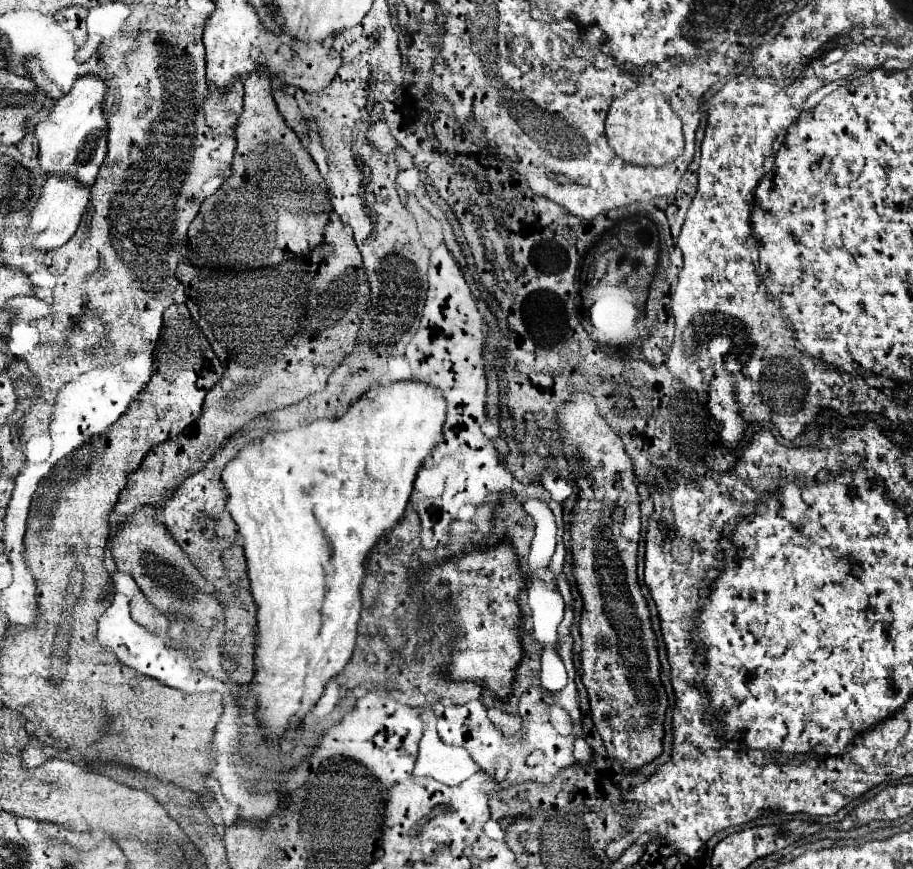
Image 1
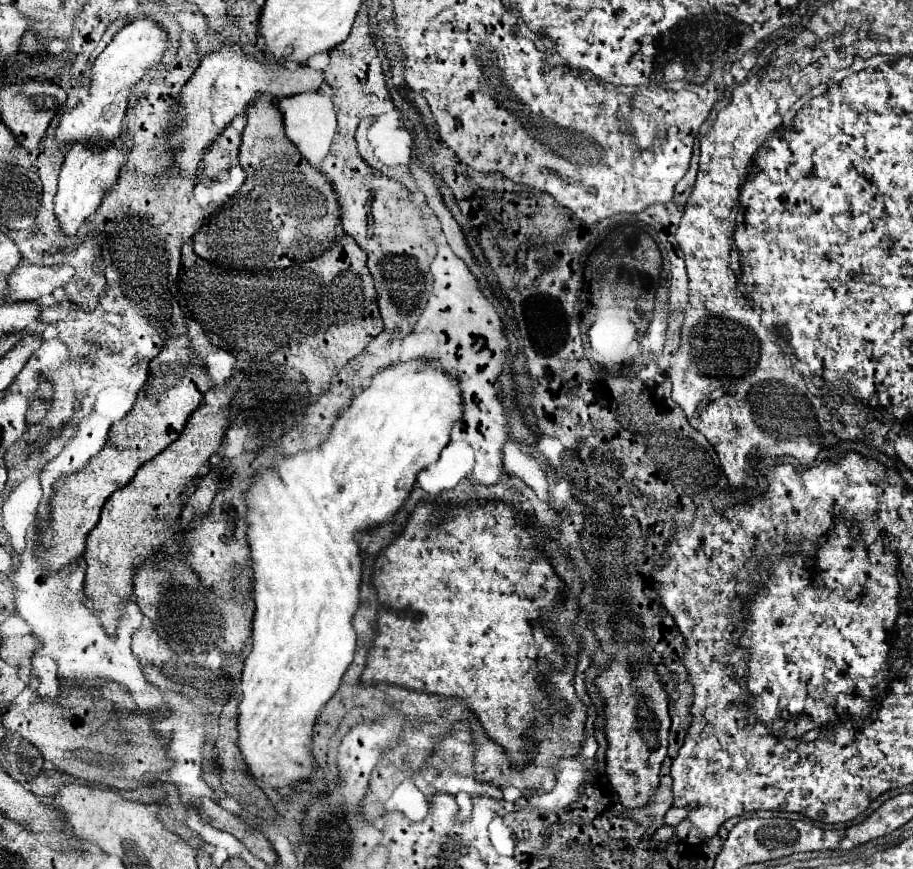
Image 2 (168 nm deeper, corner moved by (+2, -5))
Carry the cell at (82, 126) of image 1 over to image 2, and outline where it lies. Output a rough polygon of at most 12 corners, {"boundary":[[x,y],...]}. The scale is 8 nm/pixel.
{"boundary":[[141,14],[93,64],[91,98],[67,110],[59,142],[101,148],[127,98],[161,62],[165,28]]}

